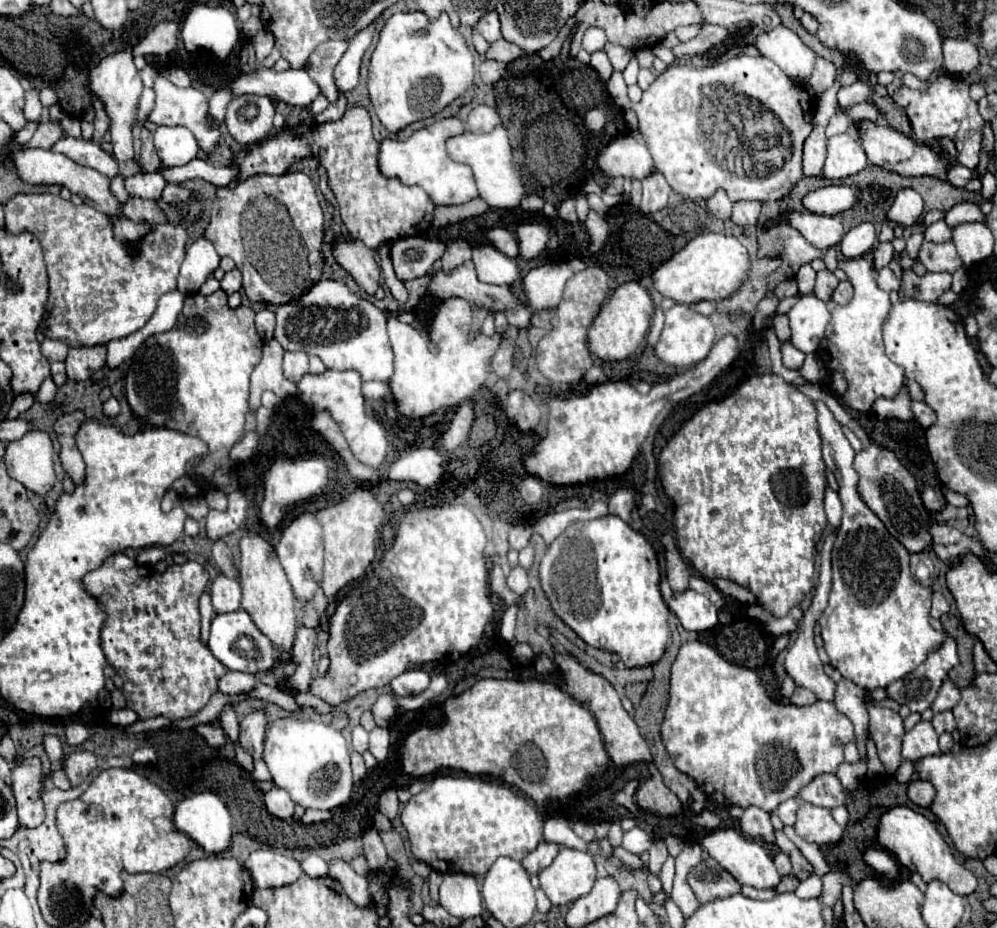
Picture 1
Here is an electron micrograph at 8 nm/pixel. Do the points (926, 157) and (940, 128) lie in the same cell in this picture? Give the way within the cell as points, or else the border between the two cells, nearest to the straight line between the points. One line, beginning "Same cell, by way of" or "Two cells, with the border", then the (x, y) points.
Two cells, with the border (914, 138), (927, 144), (927, 146), (933, 147), (938, 153), (942, 153), (941, 142), (944, 139), (949, 139), (955, 144)

